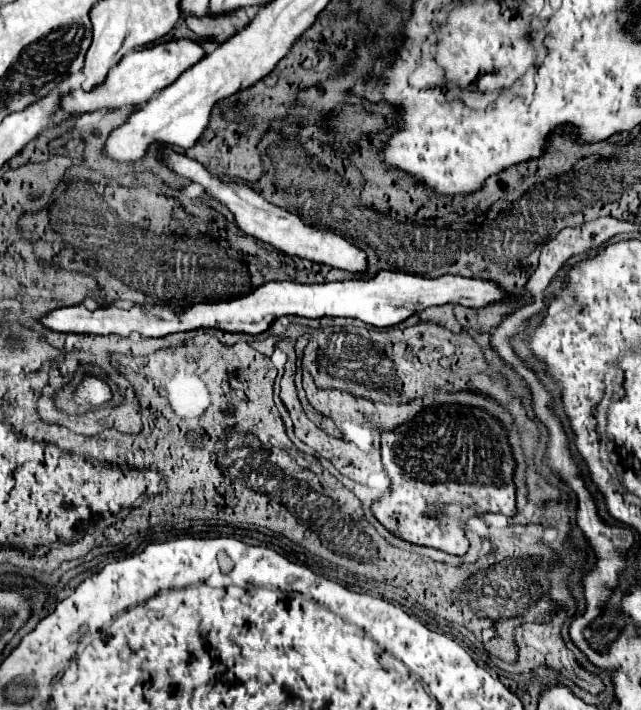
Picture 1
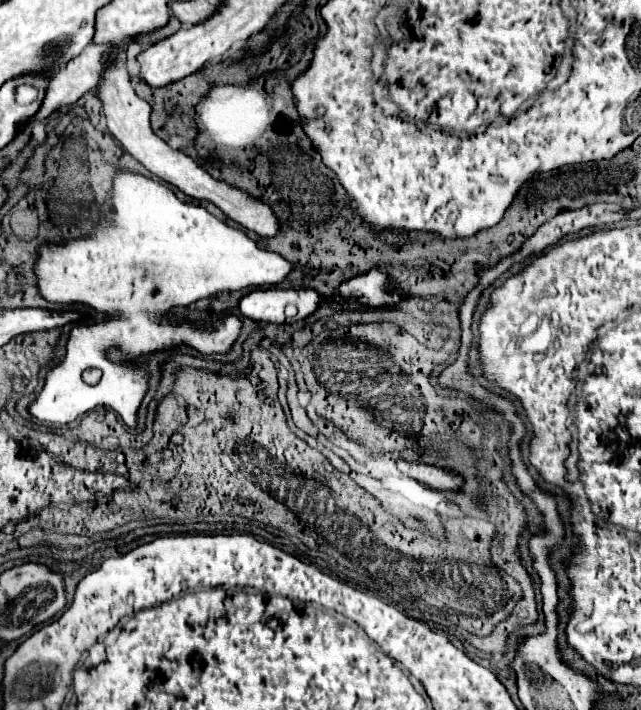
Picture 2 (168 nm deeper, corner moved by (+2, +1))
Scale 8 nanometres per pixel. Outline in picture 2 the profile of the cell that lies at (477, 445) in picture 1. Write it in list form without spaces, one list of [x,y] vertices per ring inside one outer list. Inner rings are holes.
[[[398,462],[398,468],[430,486],[436,486],[436,488],[444,488],[444,490],[458,490],[462,480],[442,468],[436,468],[436,466],[408,466],[408,462]]]

